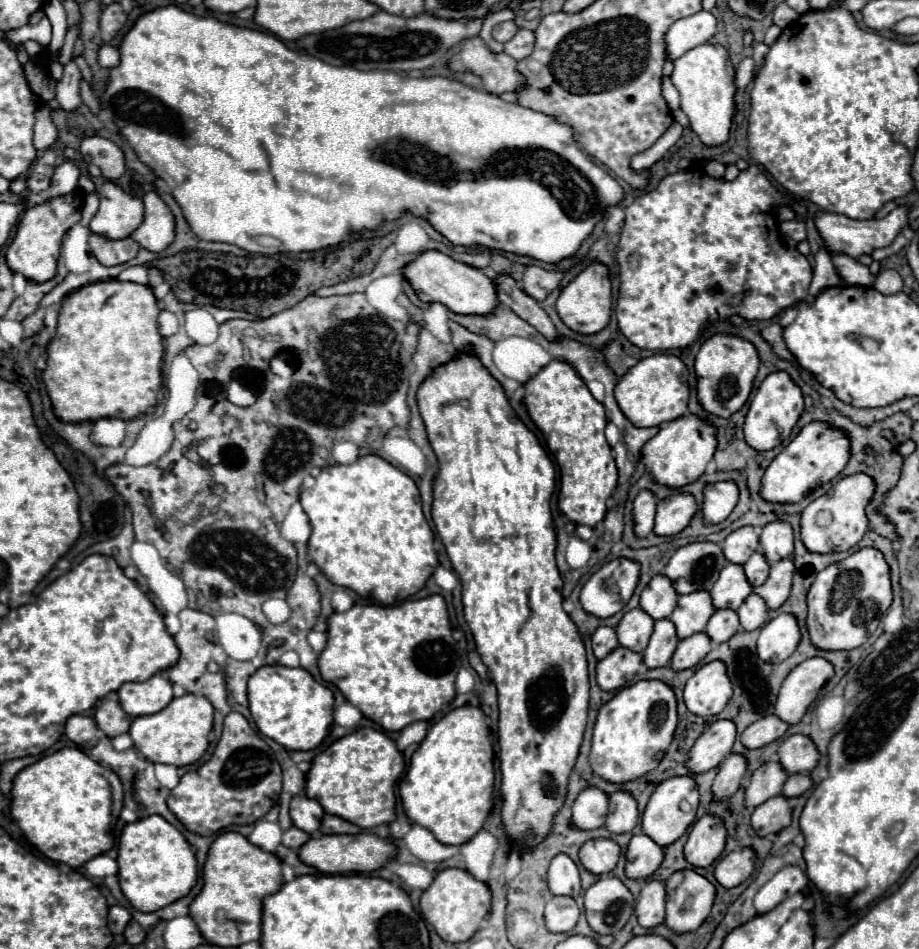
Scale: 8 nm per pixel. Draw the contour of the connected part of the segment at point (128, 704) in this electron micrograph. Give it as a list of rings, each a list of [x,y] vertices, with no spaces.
[[[158,673],[142,683],[124,683],[118,689],[120,705],[130,717],[154,715],[172,701],[172,681]]]

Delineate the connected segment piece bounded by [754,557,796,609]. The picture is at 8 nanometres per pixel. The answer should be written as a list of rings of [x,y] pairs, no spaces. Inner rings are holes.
[[[792,557],[780,559],[776,565],[772,565],[768,581],[754,589],[766,601],[766,605],[770,609],[778,609],[788,599],[790,589],[792,589],[794,571],[796,571],[796,567],[794,567],[794,559]]]

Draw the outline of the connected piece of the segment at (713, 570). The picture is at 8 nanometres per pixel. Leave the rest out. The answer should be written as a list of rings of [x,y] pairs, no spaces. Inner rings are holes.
[[[696,541],[680,547],[668,561],[664,575],[672,579],[680,595],[696,589],[712,589],[722,567],[726,565],[724,551],[718,543]]]

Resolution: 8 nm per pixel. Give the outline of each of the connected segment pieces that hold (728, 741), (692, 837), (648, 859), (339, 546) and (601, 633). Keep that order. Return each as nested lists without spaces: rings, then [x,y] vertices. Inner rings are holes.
[[[730,719],[714,721],[696,741],[688,757],[688,769],[694,773],[710,771],[732,753],[736,741],[736,723]]]
[[[718,815],[700,817],[684,845],[684,855],[694,867],[708,867],[718,859],[726,845],[726,827]]]
[[[634,835],[626,853],[626,875],[632,879],[646,879],[654,875],[654,871],[662,865],[664,855],[664,847],[660,847],[648,835]]]
[[[364,455],[350,465],[330,465],[320,471],[314,487],[302,489],[300,503],[310,519],[312,537],[308,557],[336,585],[348,587],[362,597],[374,597],[384,605],[416,595],[438,567],[434,535],[424,519],[416,483],[378,455]]]
[[[598,627],[596,633],[592,635],[592,647],[596,659],[604,659],[612,649],[618,647],[618,635],[614,627]]]

